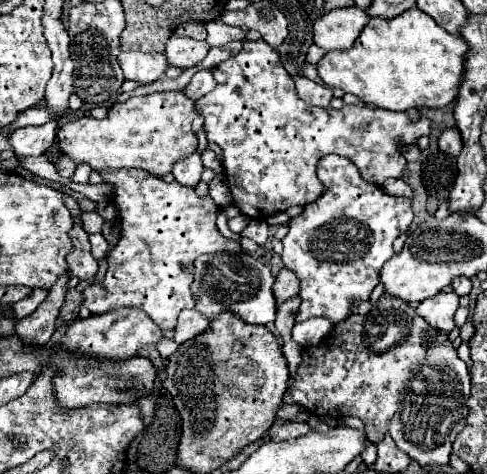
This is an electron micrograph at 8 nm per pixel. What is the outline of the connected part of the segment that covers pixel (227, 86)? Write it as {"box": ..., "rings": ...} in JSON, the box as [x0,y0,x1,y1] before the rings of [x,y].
{"box":[195,40,431,220],"rings":[[[245,40],[245,42],[243,42],[243,50],[241,50],[239,54],[235,54],[235,56],[231,56],[229,60],[221,62],[221,64],[215,66],[211,72],[213,72],[213,78],[215,78],[217,86],[215,86],[215,90],[211,90],[209,94],[205,94],[203,98],[199,98],[199,100],[195,102],[195,110],[197,110],[197,114],[203,116],[203,120],[205,120],[203,128],[205,128],[207,140],[209,140],[211,144],[217,144],[217,146],[221,148],[221,152],[223,152],[223,168],[225,168],[227,184],[229,184],[229,190],[231,190],[231,196],[233,196],[233,204],[235,204],[245,216],[249,216],[249,218],[257,218],[257,220],[259,220],[259,218],[267,218],[267,216],[271,216],[271,214],[275,214],[275,212],[283,212],[283,210],[287,210],[289,206],[295,206],[295,204],[301,204],[301,206],[303,206],[303,204],[307,204],[307,202],[315,202],[315,198],[319,198],[319,194],[323,194],[323,190],[325,190],[325,186],[319,182],[319,178],[317,178],[317,174],[315,174],[315,166],[317,166],[319,158],[323,158],[323,156],[327,156],[327,154],[339,154],[339,156],[349,158],[351,162],[355,162],[355,166],[359,166],[359,172],[363,174],[363,178],[367,178],[367,182],[375,182],[377,186],[381,186],[387,178],[401,178],[401,176],[407,172],[407,160],[403,158],[399,146],[401,146],[401,144],[415,144],[417,138],[421,138],[421,136],[425,136],[425,134],[431,132],[431,122],[429,122],[425,116],[423,116],[419,122],[411,122],[411,120],[407,118],[405,112],[387,112],[387,110],[381,110],[381,108],[373,110],[373,108],[367,108],[367,106],[343,106],[341,110],[335,110],[335,108],[323,110],[323,108],[319,108],[319,106],[311,106],[311,104],[303,102],[303,100],[297,96],[295,82],[293,82],[293,78],[285,72],[283,64],[281,64],[281,60],[279,60],[279,54],[275,52],[275,48],[271,48],[271,46],[269,46],[267,42],[263,42],[263,40],[257,40],[257,42]]]}

